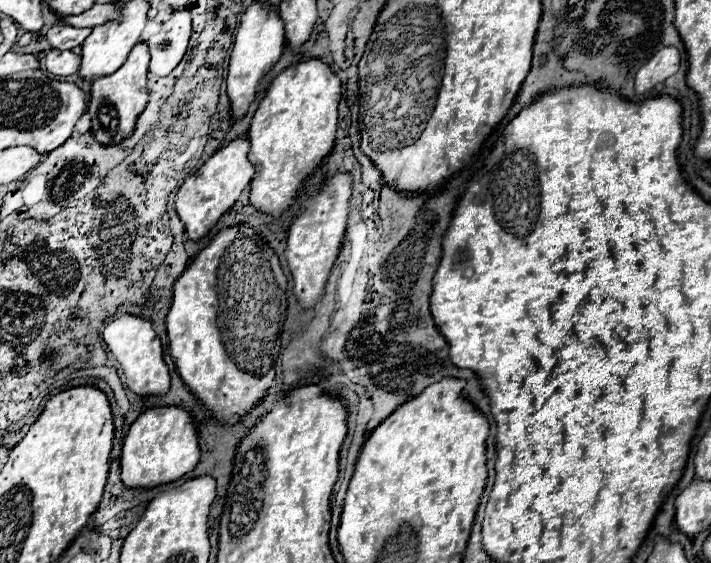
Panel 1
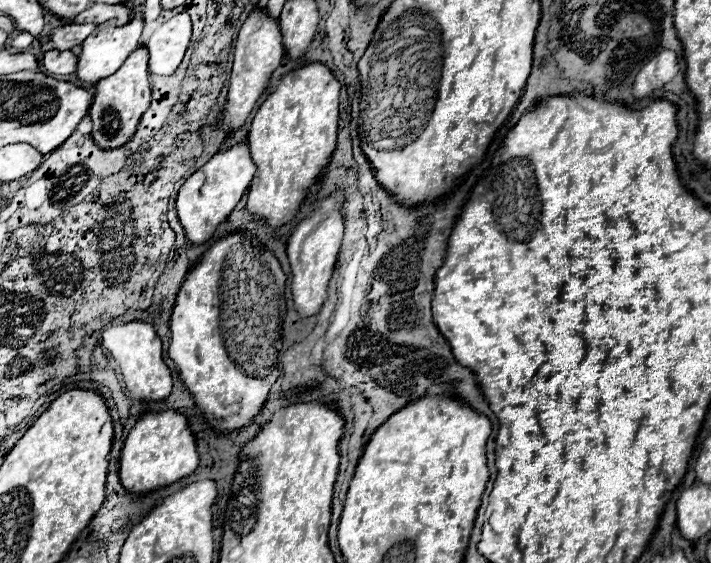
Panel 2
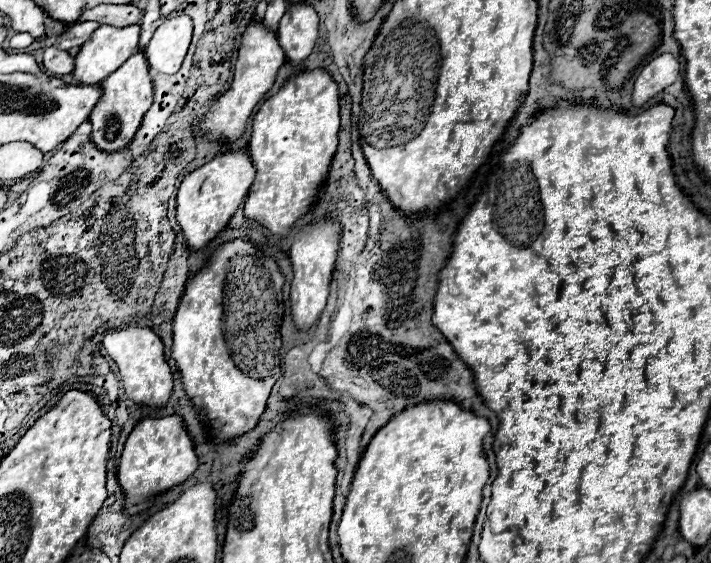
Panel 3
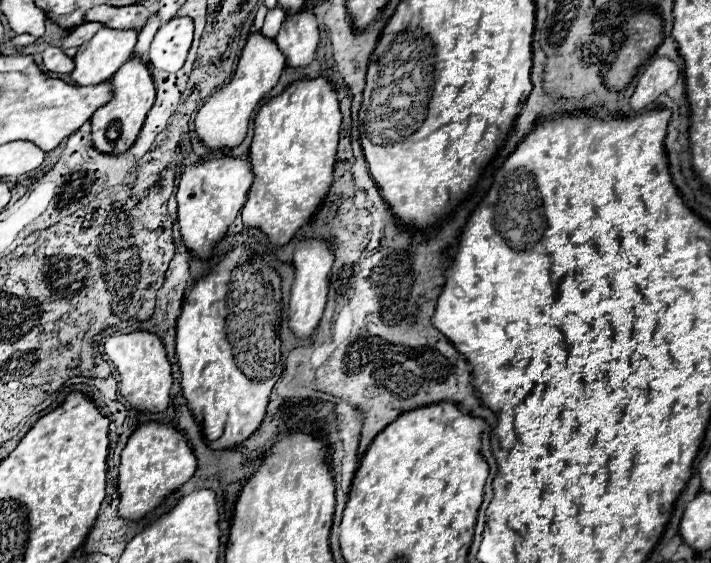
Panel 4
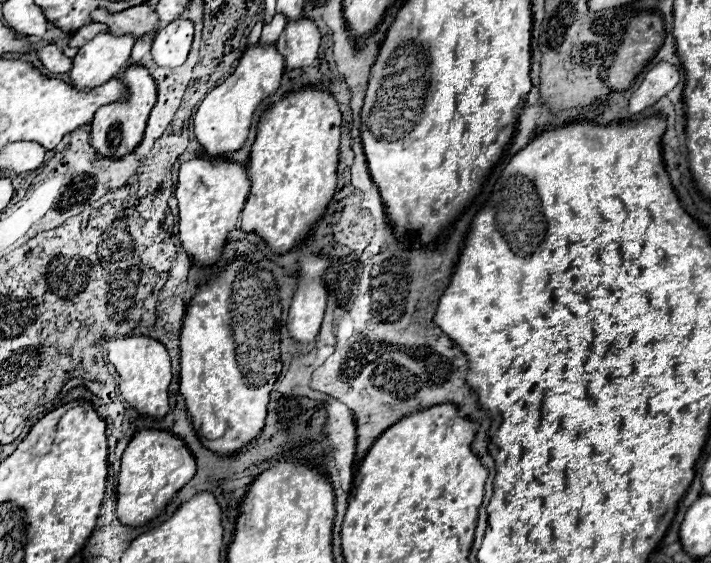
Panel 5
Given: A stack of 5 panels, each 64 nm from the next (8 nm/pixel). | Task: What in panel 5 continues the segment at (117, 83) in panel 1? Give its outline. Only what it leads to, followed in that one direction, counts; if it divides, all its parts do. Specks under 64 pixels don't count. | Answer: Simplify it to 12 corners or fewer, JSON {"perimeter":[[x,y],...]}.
{"perimeter":[[144,66],[120,80],[128,98],[98,108],[92,146],[122,158],[140,144],[156,104]]}

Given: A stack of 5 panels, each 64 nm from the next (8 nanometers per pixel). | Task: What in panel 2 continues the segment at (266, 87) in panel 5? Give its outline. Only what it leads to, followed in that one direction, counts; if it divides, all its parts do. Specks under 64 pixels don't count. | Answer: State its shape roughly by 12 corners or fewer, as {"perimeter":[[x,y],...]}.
{"perimeter":[[278,22],[242,24],[222,112],[238,130],[284,56]]}

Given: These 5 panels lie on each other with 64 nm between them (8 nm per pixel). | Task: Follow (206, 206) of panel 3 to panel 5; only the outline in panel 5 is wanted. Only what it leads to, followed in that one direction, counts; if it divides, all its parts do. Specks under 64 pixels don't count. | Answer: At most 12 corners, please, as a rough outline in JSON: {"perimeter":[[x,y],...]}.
{"perimeter":[[180,166],[180,242],[218,262],[250,192],[246,166]]}

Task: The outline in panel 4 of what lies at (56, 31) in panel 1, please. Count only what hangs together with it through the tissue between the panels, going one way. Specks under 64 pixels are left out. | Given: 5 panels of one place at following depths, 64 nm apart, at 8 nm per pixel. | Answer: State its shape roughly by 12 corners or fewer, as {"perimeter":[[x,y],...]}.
{"perimeter":[[84,22],[70,30],[62,48],[80,46],[102,28],[102,22]]}

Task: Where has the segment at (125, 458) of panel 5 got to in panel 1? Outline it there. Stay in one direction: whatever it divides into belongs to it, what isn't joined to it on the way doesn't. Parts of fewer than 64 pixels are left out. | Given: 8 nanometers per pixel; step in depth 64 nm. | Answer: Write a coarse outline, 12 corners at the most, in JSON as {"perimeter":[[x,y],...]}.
{"perimeter":[[142,412],[120,456],[122,482],[154,488],[200,460],[192,416]]}

